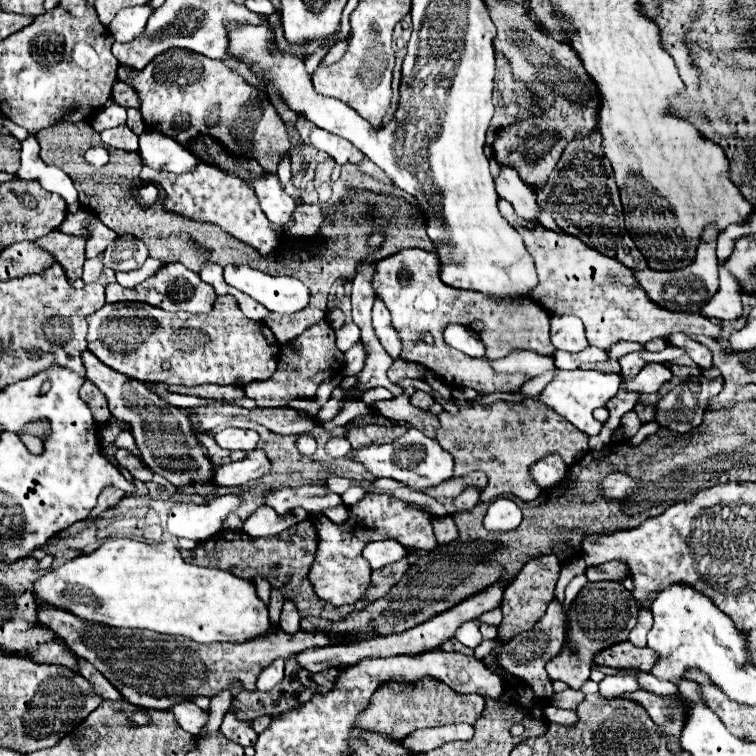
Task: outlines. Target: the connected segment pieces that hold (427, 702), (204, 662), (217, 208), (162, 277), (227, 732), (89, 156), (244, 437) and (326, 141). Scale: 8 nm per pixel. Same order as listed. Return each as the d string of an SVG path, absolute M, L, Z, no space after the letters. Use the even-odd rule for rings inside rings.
M420 678L414 684L400 684L400 682L380 684L374 696L370 698L366 710L362 710L358 720L354 720L354 728L358 728L360 732L386 734L392 740L402 740L418 728L436 728L456 722L474 724L480 714L482 714L482 696L458 694L440 680Z
M38 604L38 624L50 628L74 654L94 664L94 668L106 676L122 694L124 700L138 708L168 710L178 702L194 700L198 696L216 696L222 690L230 690L232 682L240 682L244 690L256 690L258 674L270 666L276 658L286 660L296 652L316 646L330 646L356 638L360 634L334 634L324 630L298 630L286 634L276 630L272 636L262 636L258 640L228 644L214 642L214 646L200 646L192 640L142 640L134 636L134 630L118 630L88 620L78 620L62 608L50 608L50 604ZM214 654L214 656L210 656Z
M198 164L194 172L186 172L186 174L168 174L168 172L158 172L152 168L142 168L138 178L142 182L146 182L148 178L148 182L152 180L152 184L158 184L164 188L166 196L162 204L166 212L174 212L196 222L219 225L222 231L246 242L262 256L272 256L272 252L280 248L280 242L284 242L282 228L272 224L264 216L264 212L258 206L258 198L254 190L238 176L228 176L216 166Z
M164 264L152 278L144 280L136 288L122 288L120 284L108 284L106 286L106 302L146 302L150 306L168 310L168 312L210 312L214 306L214 288L206 284L196 272L188 270L184 264Z
M228 712L224 716L224 722L222 722L220 730L222 730L222 734L226 738L230 738L232 742L236 742L236 744L240 744L244 748L246 746L254 746L256 744L256 738L258 738L258 734L248 726L248 722L238 720L232 712Z
M94 147L90 148L86 154L86 161L95 167L96 169L100 169L105 166L109 161L108 150L105 147Z
M224 428L214 436L220 448L224 450L244 450L250 452L258 444L258 434L254 430L240 430L240 428Z
M314 128L312 134L310 134L310 142L318 148L318 150L324 150L328 152L338 164L346 164L346 162L357 164L365 156L358 150L354 148L348 140L336 136L336 134L330 134L322 128Z

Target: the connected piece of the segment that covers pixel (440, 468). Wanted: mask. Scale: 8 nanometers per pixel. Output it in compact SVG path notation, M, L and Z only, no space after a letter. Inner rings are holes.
M408 430L402 438L384 446L364 446L360 450L352 450L352 458L362 462L376 478L394 478L412 490L430 488L452 478L454 460L452 456L432 438L422 434L420 430Z

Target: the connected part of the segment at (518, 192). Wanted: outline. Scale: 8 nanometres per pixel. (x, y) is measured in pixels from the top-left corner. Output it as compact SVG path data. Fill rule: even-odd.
M500 168L500 176L496 178L496 192L500 198L506 198L516 214L532 224L540 224L538 214L540 214L540 206L534 200L532 190L520 180L520 176L514 172L514 168Z

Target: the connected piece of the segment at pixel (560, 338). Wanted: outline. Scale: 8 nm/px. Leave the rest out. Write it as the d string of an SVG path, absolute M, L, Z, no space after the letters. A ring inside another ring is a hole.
M550 314L550 340L558 350L580 352L588 348L588 340L584 336L584 326L576 316L558 316Z

